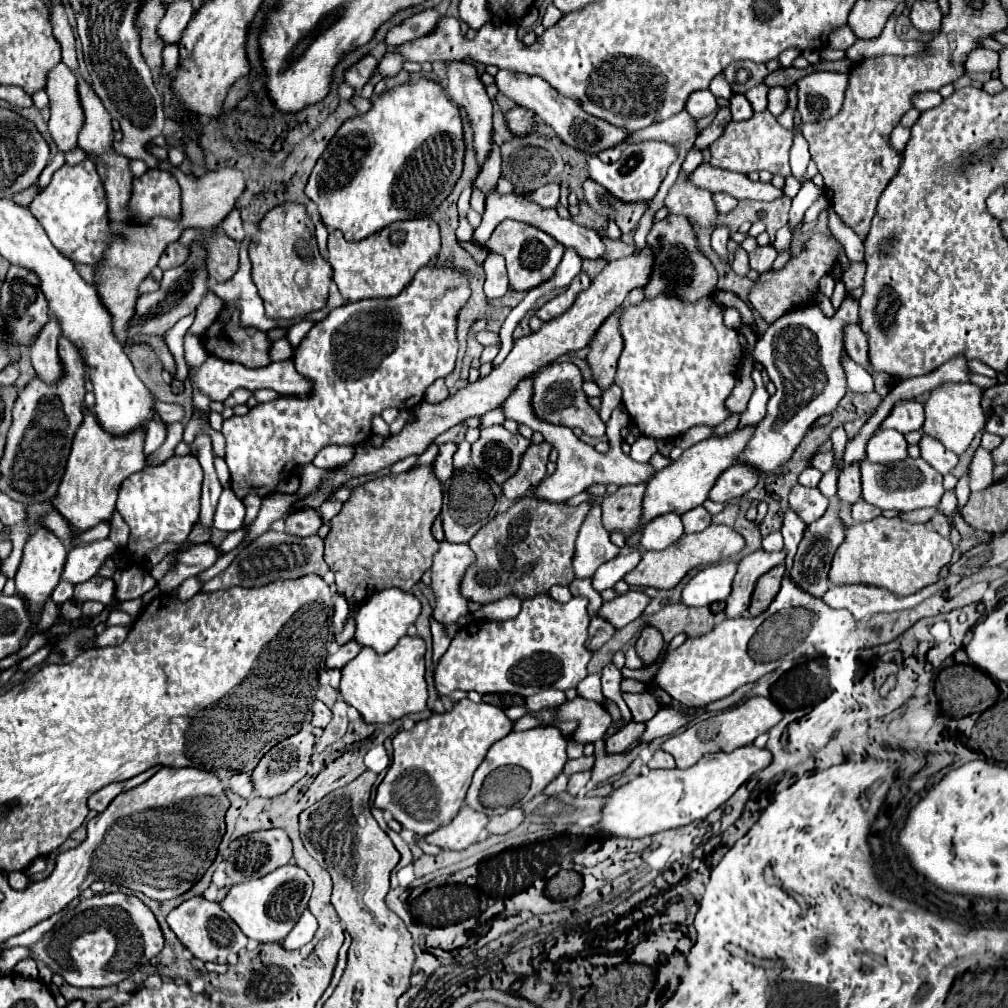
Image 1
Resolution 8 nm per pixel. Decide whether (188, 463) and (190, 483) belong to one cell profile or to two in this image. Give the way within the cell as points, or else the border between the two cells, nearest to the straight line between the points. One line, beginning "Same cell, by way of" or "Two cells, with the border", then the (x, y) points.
Same cell, by way of (196, 473)

